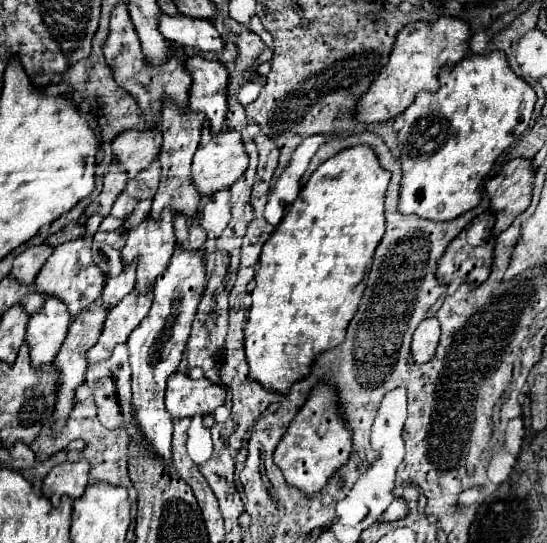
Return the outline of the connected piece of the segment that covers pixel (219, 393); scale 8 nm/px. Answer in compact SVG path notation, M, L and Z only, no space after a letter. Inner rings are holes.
M172 374L166 388L166 410L174 418L212 414L224 404L226 392L220 384L212 384L206 378L192 380L186 374Z

